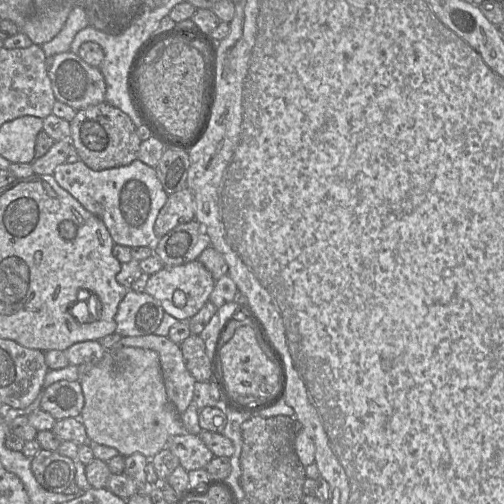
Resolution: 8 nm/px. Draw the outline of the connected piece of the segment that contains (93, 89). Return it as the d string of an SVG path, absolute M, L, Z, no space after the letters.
M68 51L47 58L47 73L56 100L76 111L105 102L103 74L78 54Z

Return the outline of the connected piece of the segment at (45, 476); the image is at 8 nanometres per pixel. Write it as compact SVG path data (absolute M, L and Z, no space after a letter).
M41 449L31 460L31 470L43 488L55 493L64 493L75 478L73 460L57 451Z

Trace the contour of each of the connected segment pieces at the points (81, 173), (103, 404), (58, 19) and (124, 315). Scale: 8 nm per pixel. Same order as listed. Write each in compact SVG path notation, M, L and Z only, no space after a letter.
M137 158L129 165L95 171L78 160L58 165L53 176L85 209L104 222L115 244L130 248L154 247L158 239L154 224L169 196L164 191L155 168Z
M123 347L106 350L104 357L91 365L78 365L79 382L84 396L84 405L80 413L89 441L109 446L127 457L141 453L149 460L163 450L170 438L187 433L181 421L181 414L169 400L159 355L151 349Z
M64 5L63 8L50 8L45 13L37 13L27 20L20 32L25 33L32 43L43 45L61 31L74 6Z
M128 289L115 315L116 332L122 337L153 334L163 315L164 309L157 299Z

